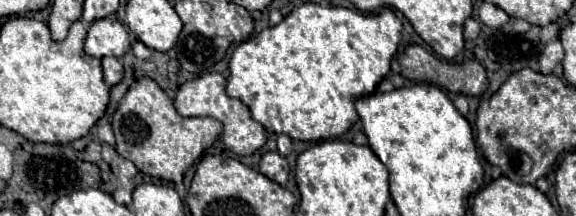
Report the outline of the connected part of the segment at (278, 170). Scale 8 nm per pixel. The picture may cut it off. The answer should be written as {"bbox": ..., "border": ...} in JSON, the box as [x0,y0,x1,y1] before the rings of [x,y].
{"bbox":[258,153,288,185],"border":[[[264,153],[258,165],[260,173],[266,175],[268,179],[284,185],[288,181],[288,161],[280,153]]]}

